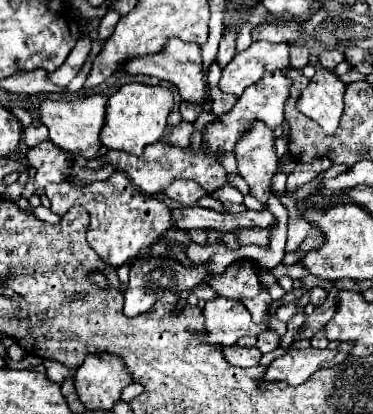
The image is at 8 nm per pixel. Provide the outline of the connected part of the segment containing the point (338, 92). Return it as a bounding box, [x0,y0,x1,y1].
[296,68,346,134]

